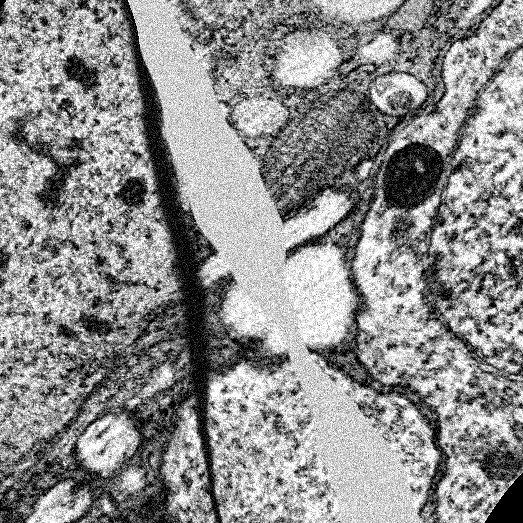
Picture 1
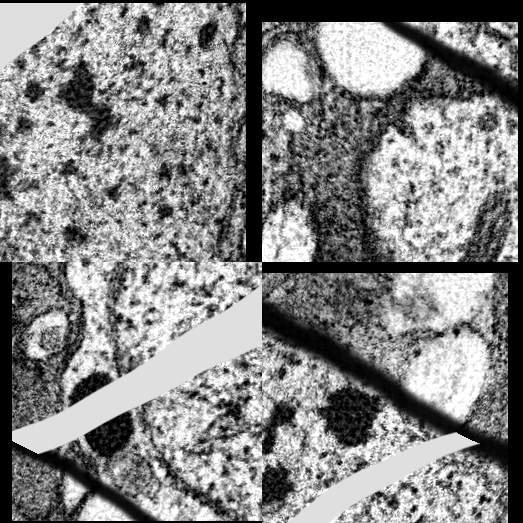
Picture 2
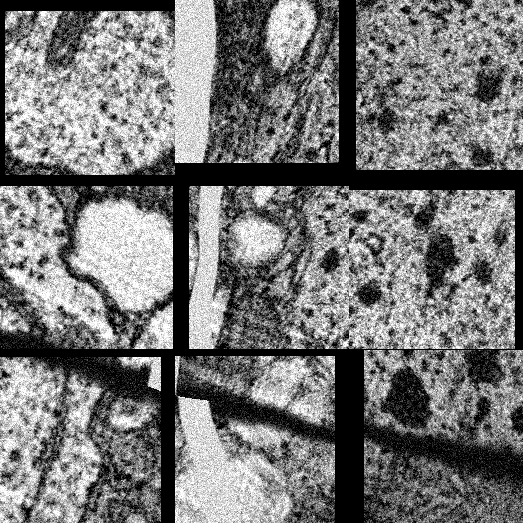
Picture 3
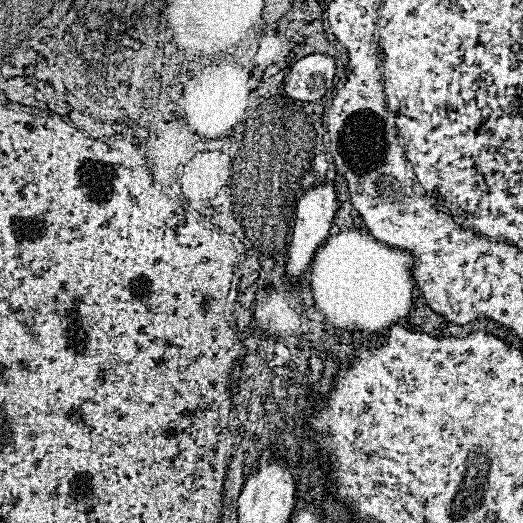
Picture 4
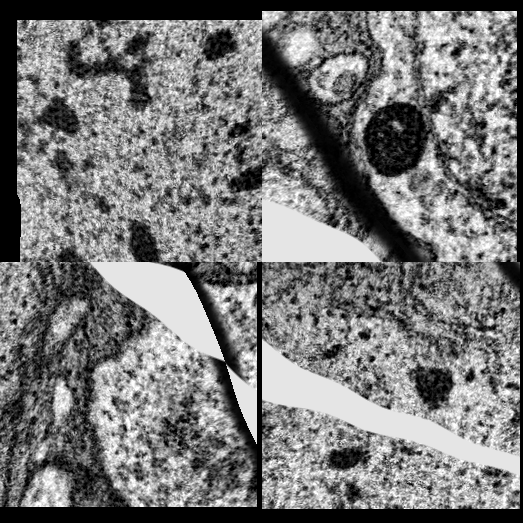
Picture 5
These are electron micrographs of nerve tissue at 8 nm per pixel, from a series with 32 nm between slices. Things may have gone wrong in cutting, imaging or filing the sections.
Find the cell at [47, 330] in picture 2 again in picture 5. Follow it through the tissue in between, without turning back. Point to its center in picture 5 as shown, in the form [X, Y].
[337, 81]

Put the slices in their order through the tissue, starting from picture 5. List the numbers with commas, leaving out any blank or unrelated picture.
5, 1, 4, 3, 2

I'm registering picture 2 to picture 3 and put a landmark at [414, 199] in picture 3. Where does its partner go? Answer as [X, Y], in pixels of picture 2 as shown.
[114, 135]

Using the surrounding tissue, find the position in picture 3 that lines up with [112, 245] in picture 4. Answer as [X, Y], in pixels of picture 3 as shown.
[386, 339]

